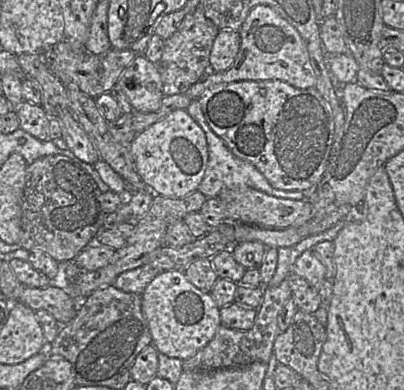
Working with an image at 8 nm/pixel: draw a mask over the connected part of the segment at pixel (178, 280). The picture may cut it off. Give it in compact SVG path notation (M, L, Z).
M179 270L161 271L144 289L141 310L147 322L152 345L158 353L181 360L194 356L214 337L221 325L220 308L209 292L203 292Z

